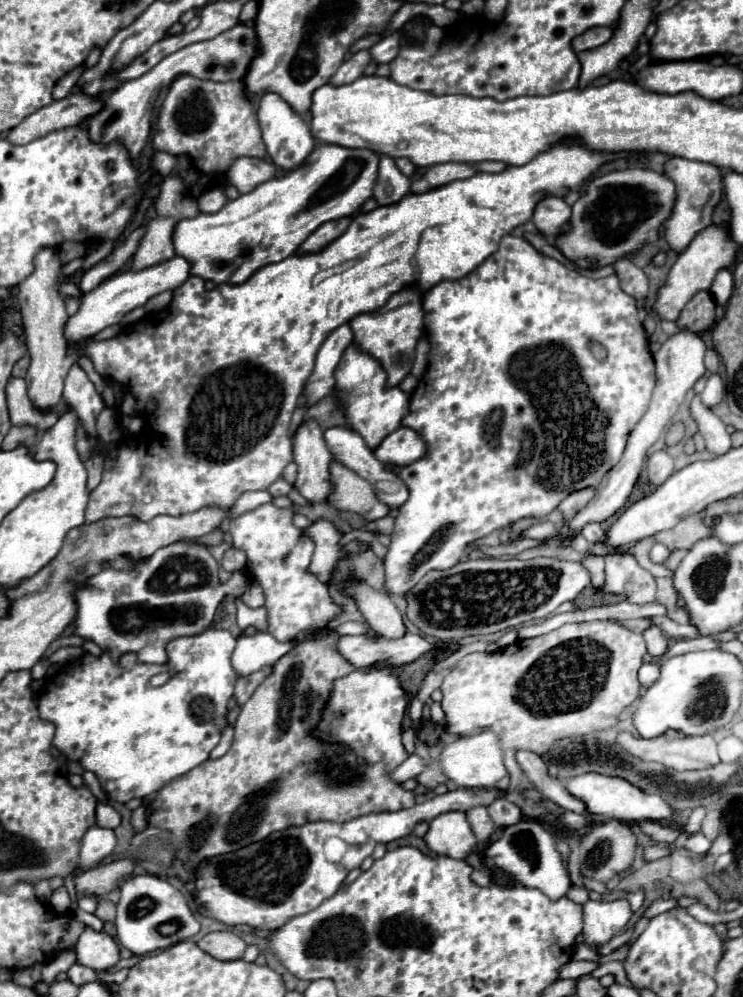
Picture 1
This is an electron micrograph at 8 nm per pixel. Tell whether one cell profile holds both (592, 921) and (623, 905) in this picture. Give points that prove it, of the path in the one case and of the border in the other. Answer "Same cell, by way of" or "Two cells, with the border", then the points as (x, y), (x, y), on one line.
Same cell, by way of (592, 917), (604, 915)

